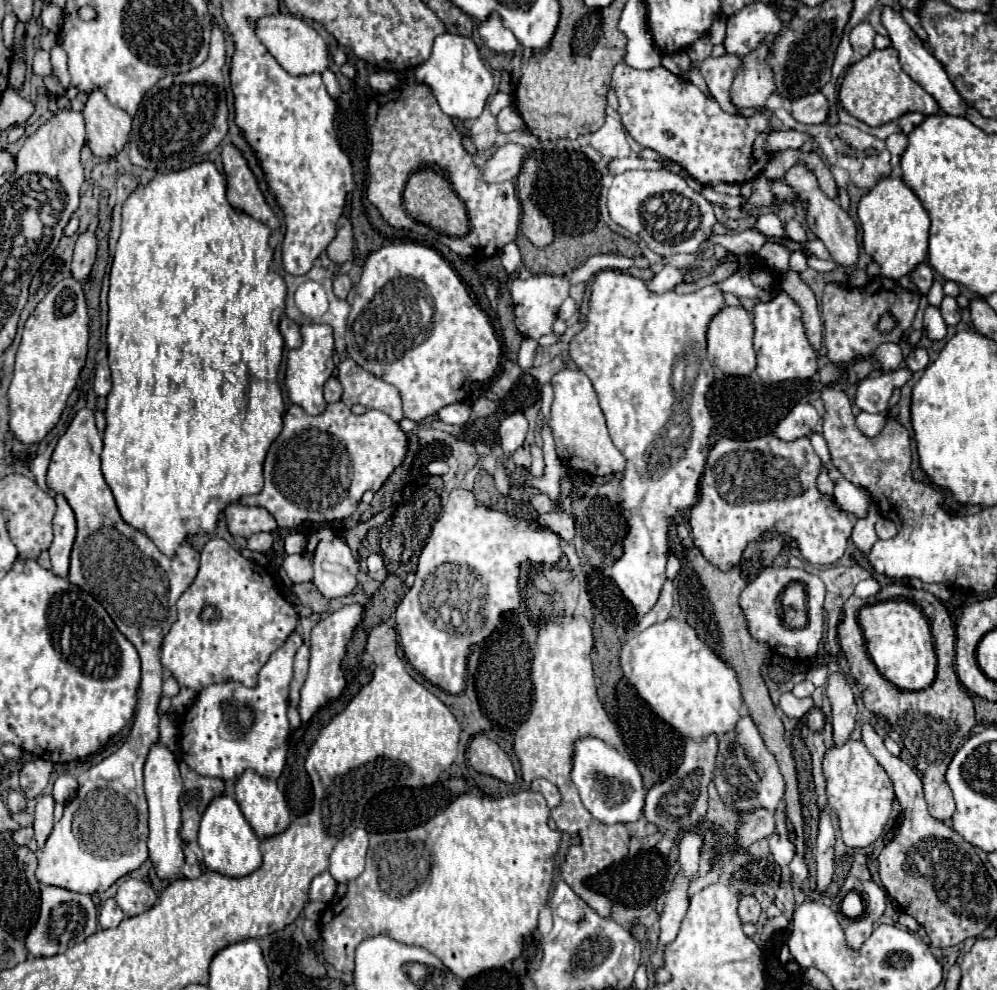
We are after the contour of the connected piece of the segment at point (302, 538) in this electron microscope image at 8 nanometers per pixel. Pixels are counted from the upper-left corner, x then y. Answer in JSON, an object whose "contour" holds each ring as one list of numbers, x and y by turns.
{"contour":[[293,532,285,539,285,553,287,555,300,554,304,552,306,547,307,537,305,532]]}

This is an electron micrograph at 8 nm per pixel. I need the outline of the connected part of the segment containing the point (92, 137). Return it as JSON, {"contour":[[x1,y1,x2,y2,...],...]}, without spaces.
{"contour":[[94,89,84,105,88,145,96,157,114,157,128,141,132,117,116,109,102,89]]}

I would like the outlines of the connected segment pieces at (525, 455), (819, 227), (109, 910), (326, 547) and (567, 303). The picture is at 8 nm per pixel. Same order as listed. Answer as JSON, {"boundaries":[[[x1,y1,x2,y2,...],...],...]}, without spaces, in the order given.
{"boundaries":[[[524,447,516,449,516,451,514,451,514,455,512,455,512,459,514,459,516,467,524,467,524,469,528,469,528,467,530,467,530,463,532,463,532,457,530,457,530,453,528,453]],[[796,163,792,169,786,171,784,181,788,181,788,185,792,185,792,189,796,189,796,199,806,203,806,223,808,229,818,235,818,239,824,241,824,245,828,247,832,259,838,265,846,265,846,267,854,267,856,259,858,259,858,243,856,243,856,225,854,221,848,217,848,213,830,197,826,197,826,193,820,189,816,175,812,173,812,169,808,169,806,165]],[[108,899,102,909,100,909,100,925,102,929,110,929,110,927,118,927,120,921,124,919,122,909,118,907,118,903,114,899]],[[320,529,310,539,316,541,312,555,314,563,312,583,326,599,350,595,356,587,358,561,350,553,348,545,330,529]],[[567,298,558,310,558,317,565,321,571,318,578,311,578,305,571,298]]]}

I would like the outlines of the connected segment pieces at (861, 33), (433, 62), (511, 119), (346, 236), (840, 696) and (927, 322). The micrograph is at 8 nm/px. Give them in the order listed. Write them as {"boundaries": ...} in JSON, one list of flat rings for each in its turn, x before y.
{"boundaries":[[[862,21,850,31,850,45,858,57,864,57,874,49,874,35,876,33,868,21]],[[450,33,436,37,432,55,426,63,422,63,416,69,416,77,420,81,424,81,426,85,430,85,430,89,434,91,434,97,438,99,440,109,448,117,460,119,460,121,478,119,484,111,484,105,486,105,492,89,494,89,492,75,486,69,476,43,472,39,450,35]],[[512,105,502,109,496,119,498,119,498,127,502,131,524,131,526,129,526,123,520,119,520,115,516,113,516,109]],[[346,217,340,219,340,225,338,225,338,235,334,237,334,241,328,245,328,257,342,265,346,263,350,257,352,257,352,251,354,251,354,237,352,237,352,225]],[[830,673,826,695,832,705,834,743,844,745,850,739,850,733,856,725,856,699,850,683,842,673]],[[928,305,924,311,924,335,930,341,942,341,946,337,946,323,940,315,940,309,934,305]]]}

